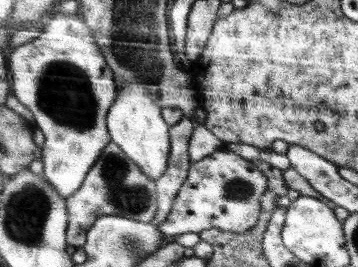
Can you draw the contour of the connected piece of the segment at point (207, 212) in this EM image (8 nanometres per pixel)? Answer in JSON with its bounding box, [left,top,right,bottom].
[158,148,268,241]

